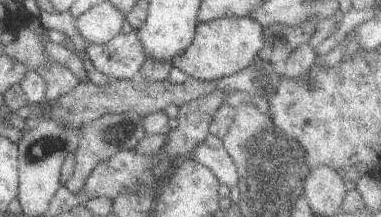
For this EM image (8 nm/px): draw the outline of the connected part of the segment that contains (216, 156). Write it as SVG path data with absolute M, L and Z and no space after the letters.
M200 143L190 153L198 164L208 168L216 176L219 184L227 187L236 185L238 180L236 167L222 147L213 148Z

